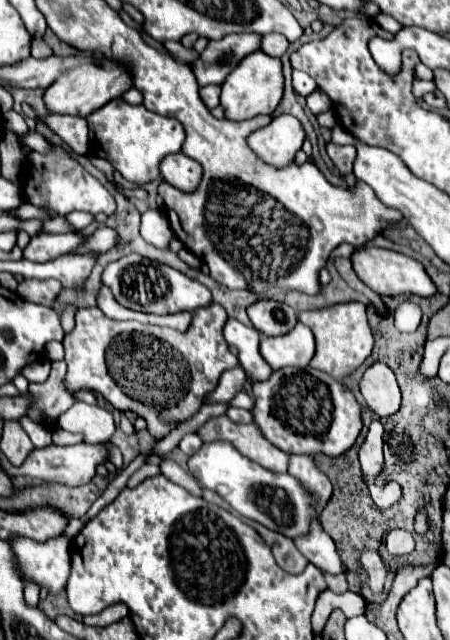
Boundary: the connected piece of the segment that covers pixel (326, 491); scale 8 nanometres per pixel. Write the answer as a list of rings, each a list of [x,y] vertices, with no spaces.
[[[290,455],[290,463],[288,463],[288,473],[294,475],[296,479],[300,479],[304,483],[304,487],[308,487],[310,491],[316,491],[320,497],[320,503],[316,507],[316,511],[320,513],[322,507],[328,503],[330,495],[332,495],[332,483],[328,481],[328,477],[316,467],[312,455]]]

